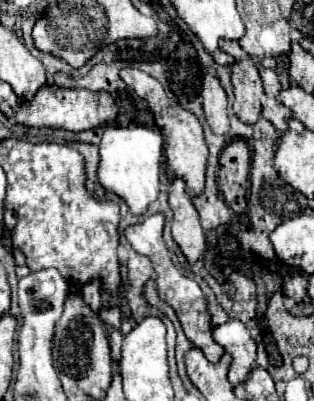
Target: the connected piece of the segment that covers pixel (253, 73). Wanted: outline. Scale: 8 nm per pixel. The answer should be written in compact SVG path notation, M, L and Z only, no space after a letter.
M221 41L221 51L235 57L235 65L231 67L233 69L231 81L235 93L233 111L243 123L253 125L261 117L261 109L263 109L261 99L265 97L259 69L237 41Z

